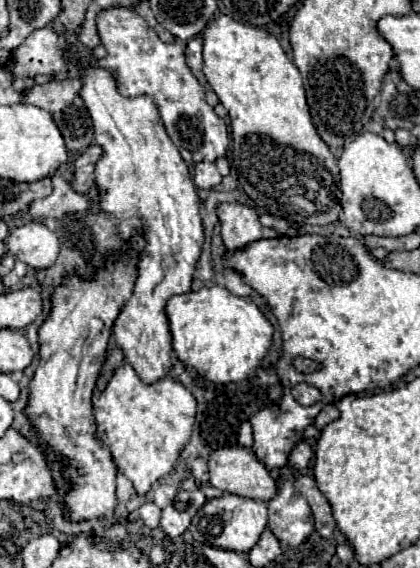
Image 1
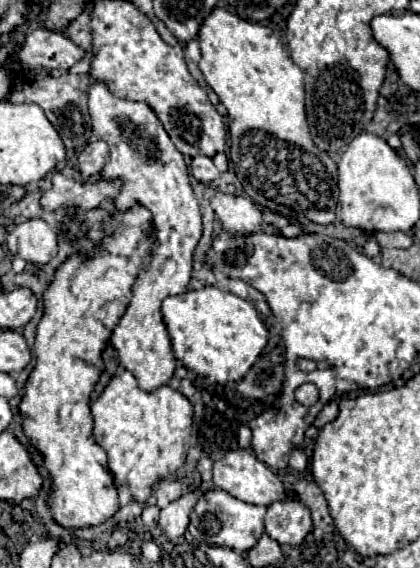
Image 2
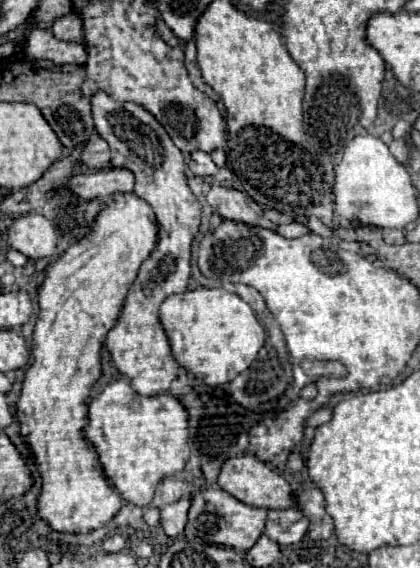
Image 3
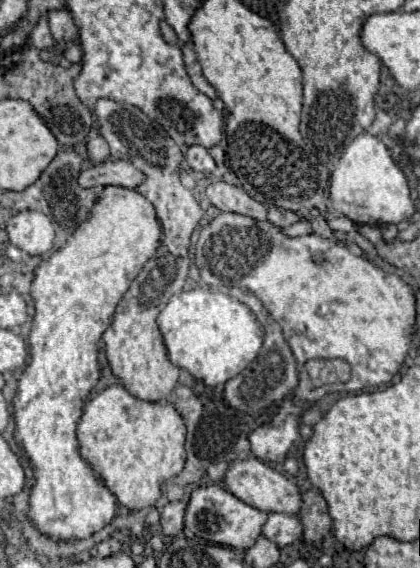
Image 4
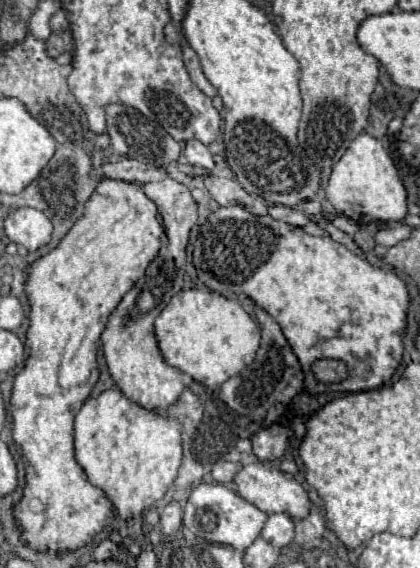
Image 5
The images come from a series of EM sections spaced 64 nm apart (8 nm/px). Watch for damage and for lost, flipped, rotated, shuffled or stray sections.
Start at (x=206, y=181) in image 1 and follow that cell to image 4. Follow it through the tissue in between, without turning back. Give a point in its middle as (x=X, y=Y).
(x=199, y=159)

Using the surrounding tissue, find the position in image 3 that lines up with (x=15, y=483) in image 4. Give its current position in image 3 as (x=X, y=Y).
(x=15, y=483)

